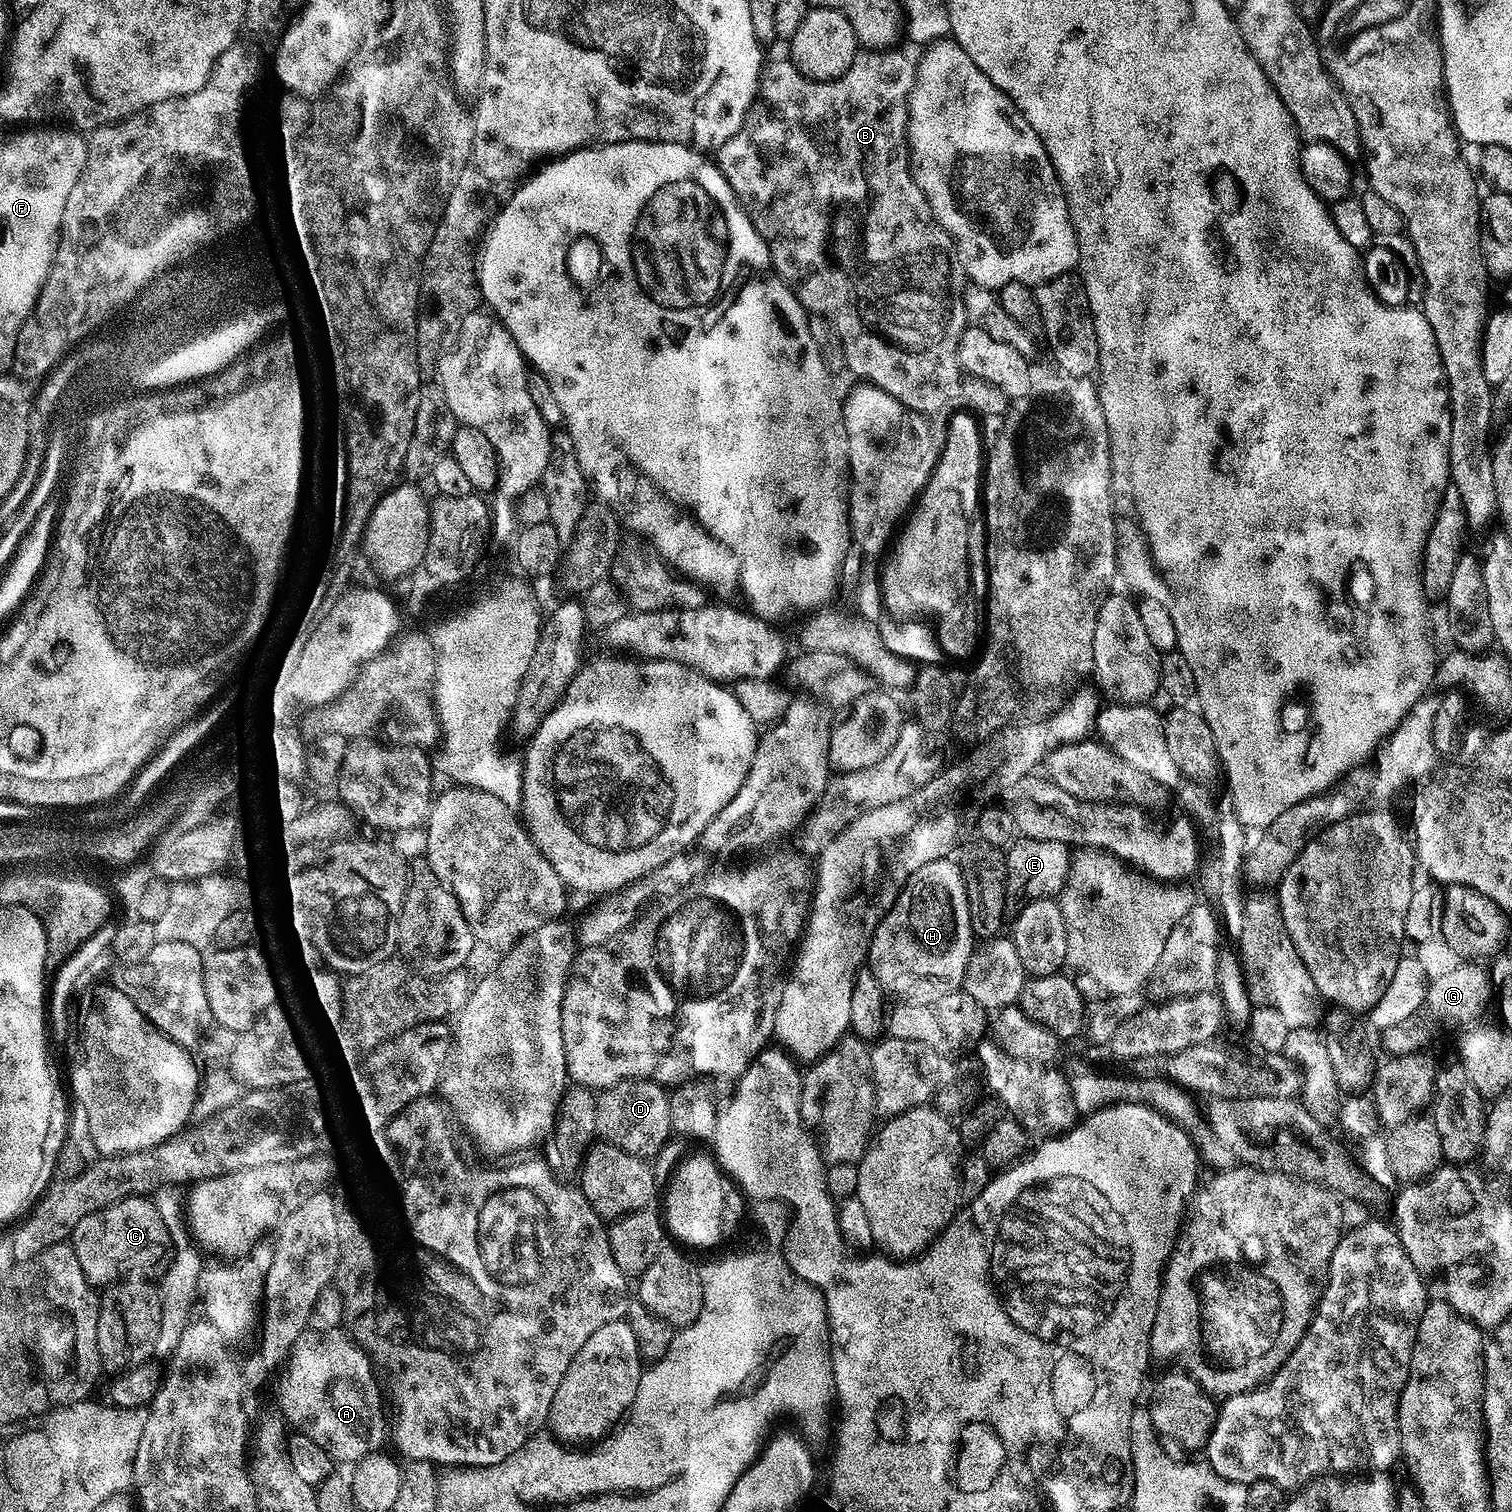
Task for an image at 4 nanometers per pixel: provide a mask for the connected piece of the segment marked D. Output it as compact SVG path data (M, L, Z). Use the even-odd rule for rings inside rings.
M623 1080L612 1088L605 1088L596 1096L598 1126L601 1141L613 1144L626 1154L651 1161L664 1148L668 1136L673 1135L670 1120L669 1093L652 1080Z

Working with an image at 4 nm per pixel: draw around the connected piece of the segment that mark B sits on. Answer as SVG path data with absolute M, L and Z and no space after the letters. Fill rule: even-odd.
M860 50L857 51L854 62L850 66L850 70L846 70L846 74L837 76L831 80L807 80L799 70L792 64L791 59L784 60L769 59L764 67L760 70L760 86L755 103L748 111L748 116L742 122L742 126L738 130L738 134L734 134L734 138L730 138L723 146L715 149L714 160L718 165L718 171L724 181L730 186L730 190L734 190L737 201L742 205L748 217L752 219L752 225L758 230L761 238L768 243L768 253L772 259L772 267L776 269L777 276L792 289L792 293L796 295L798 301L805 310L811 314L822 314L822 318L826 318L834 326L834 330L838 334L838 338L842 342L842 350L844 351L844 363L847 371L853 372L856 378L867 380L871 384L877 384L882 390L886 390L888 394L894 398L898 398L900 402L907 405L908 408L916 412L925 414L933 414L948 400L948 395L952 392L952 387L956 384L956 379L962 376L962 369L956 359L958 354L958 342L962 338L965 327L968 324L968 315L964 309L964 285L966 277L964 267L960 261L960 255L956 253L956 244L952 240L952 236L945 228L940 225L932 216L930 206L926 202L926 198L922 194L920 187L914 182L912 177L912 169L910 167L910 153L908 151L908 95L912 92L912 86L916 81L916 60L913 57L908 57L904 52L896 52L897 50Z

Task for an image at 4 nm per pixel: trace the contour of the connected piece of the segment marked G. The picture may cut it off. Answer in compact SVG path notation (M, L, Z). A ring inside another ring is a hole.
M1459 960L1452 968L1450 962L1440 962L1436 974L1426 979L1426 994L1422 1004L1401 1024L1381 1031L1382 1046L1392 1058L1417 1055L1430 1045L1442 1031L1457 1032L1473 1027L1494 998L1494 985L1491 971L1480 962ZM1476 1021L1476 1022L1475 1022Z

